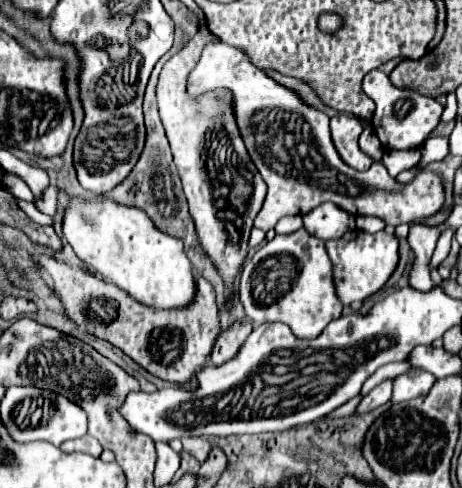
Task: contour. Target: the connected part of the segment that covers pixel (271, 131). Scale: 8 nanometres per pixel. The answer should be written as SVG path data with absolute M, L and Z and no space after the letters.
M210 42L210 44L204 46L204 52L202 52L198 64L190 72L186 90L192 98L200 98L208 92L222 90L222 88L230 90L230 94L232 94L230 100L232 100L232 110L234 110L234 116L236 116L240 136L246 144L246 150L248 150L252 162L256 164L258 172L264 176L264 182L268 184L266 198L258 216L256 216L256 220L254 220L256 228L262 228L262 230L268 232L276 226L276 222L280 218L296 216L296 214L304 216L322 202L334 202L352 216L384 218L390 226L398 226L402 222L418 222L420 218L428 218L428 216L442 210L446 194L444 194L444 184L442 184L438 174L420 170L420 172L416 172L412 182L400 184L398 180L394 180L388 174L388 170L382 162L374 162L364 172L350 168L348 164L344 164L344 160L340 158L340 154L336 152L336 148L332 144L330 118L324 112L318 112L318 110L306 106L294 92L276 84L262 70L258 70L248 60L248 56L242 54L238 48L232 48L232 46L222 44L222 42Z

